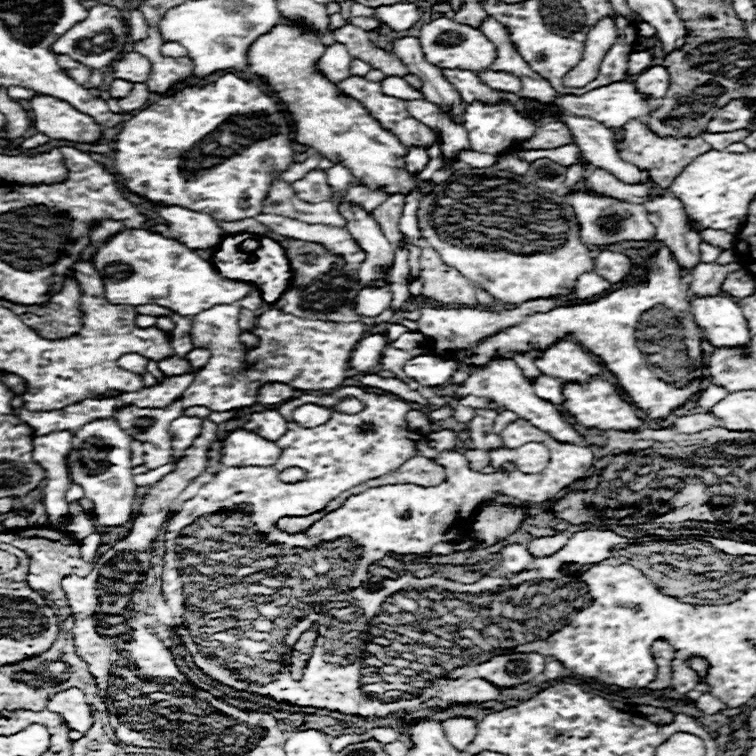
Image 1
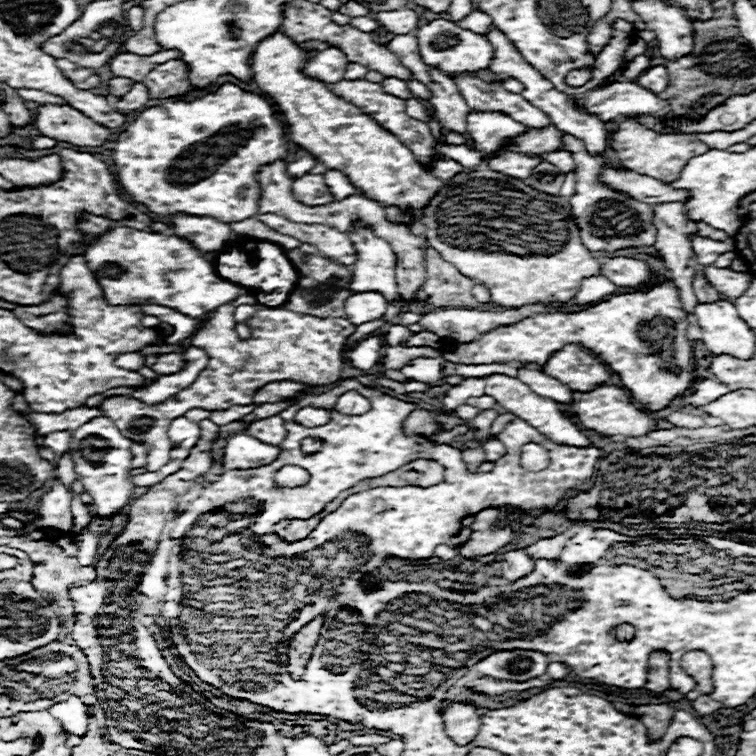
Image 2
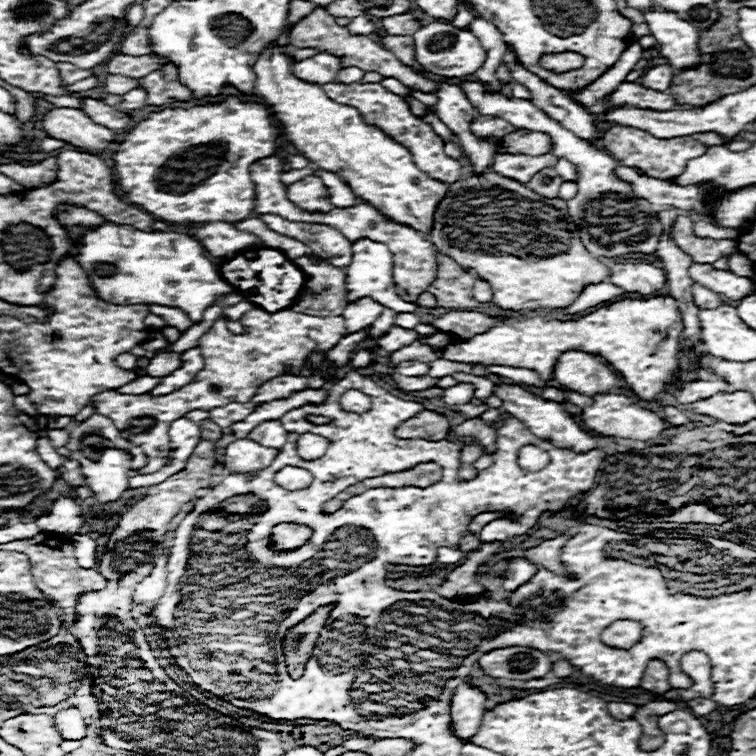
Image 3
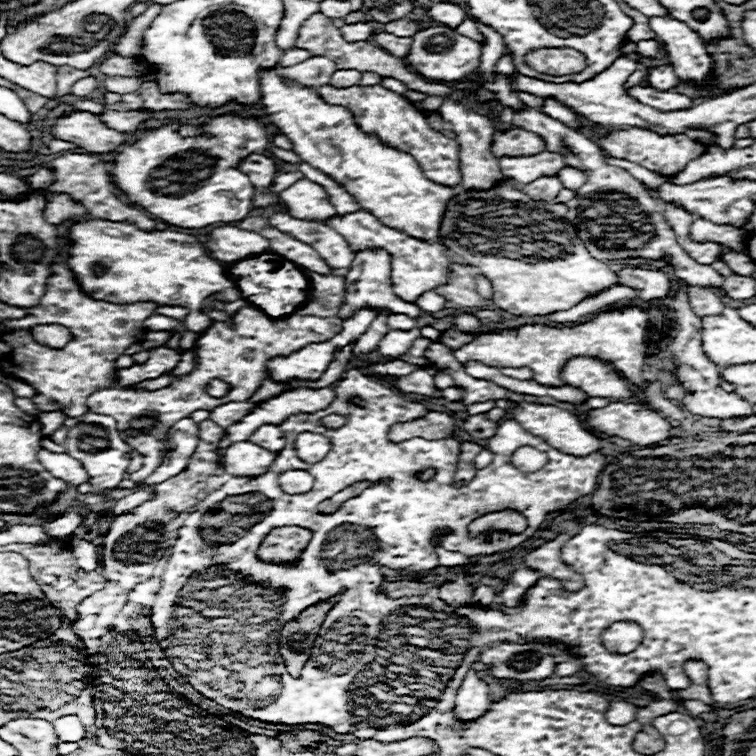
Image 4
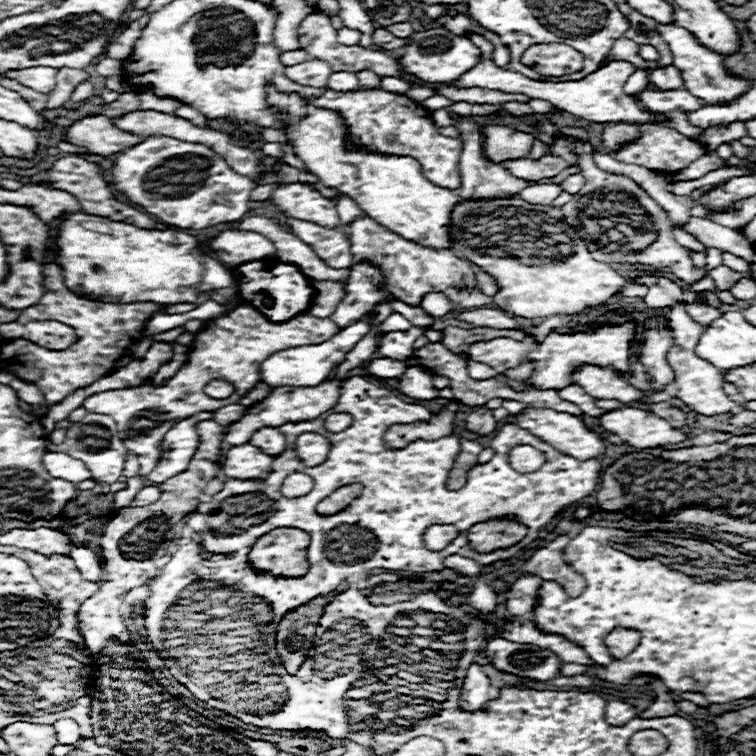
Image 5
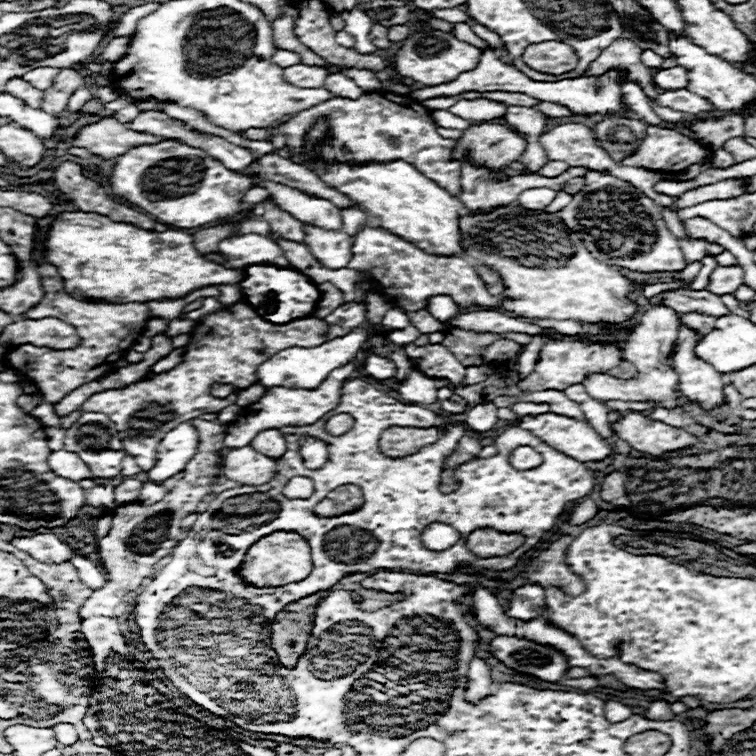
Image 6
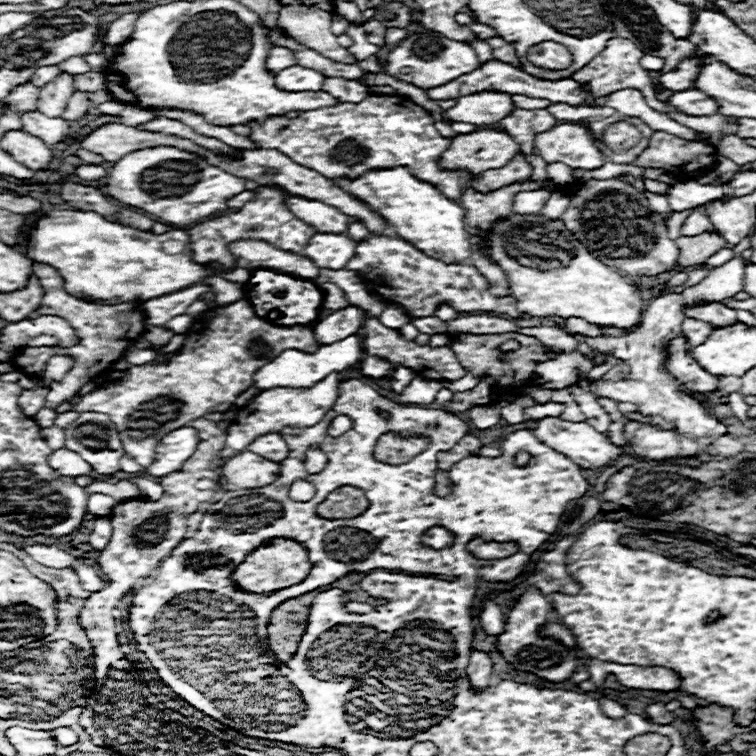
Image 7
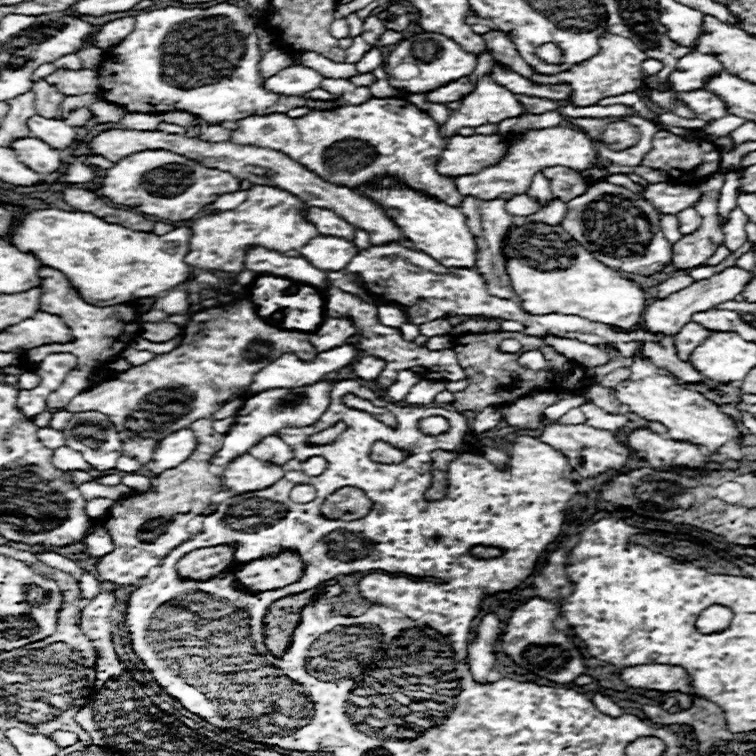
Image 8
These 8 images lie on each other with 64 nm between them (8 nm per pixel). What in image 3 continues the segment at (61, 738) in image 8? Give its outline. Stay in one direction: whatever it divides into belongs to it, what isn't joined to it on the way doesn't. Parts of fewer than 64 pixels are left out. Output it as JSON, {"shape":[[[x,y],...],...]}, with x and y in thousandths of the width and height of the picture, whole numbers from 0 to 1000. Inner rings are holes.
{"shape":[[[101,934],[79,939],[71,947],[71,958],[74,963],[79,963],[79,971],[85,974],[85,979],[106,979],[114,974],[114,955]]]}

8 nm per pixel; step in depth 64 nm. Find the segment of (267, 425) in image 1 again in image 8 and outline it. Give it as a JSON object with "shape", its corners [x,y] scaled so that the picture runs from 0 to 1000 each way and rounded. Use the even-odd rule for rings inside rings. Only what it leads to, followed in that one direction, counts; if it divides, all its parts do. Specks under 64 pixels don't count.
{"shape":[[[368,577],[347,579],[339,590],[331,593],[331,598],[333,598],[333,603],[339,603],[344,608],[360,608],[362,614],[370,614],[370,616],[389,603],[386,593]]]}

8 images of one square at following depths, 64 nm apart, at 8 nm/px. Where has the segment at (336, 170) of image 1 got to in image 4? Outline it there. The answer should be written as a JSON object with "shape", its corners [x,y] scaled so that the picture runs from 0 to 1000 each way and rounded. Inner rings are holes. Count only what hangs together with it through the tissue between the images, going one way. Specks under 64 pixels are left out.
{"shape":[[[399,214],[399,217],[394,217],[394,220],[384,220],[384,225],[397,225],[397,228],[402,228],[402,233],[407,233],[410,238],[423,241],[423,243],[429,246],[429,251],[434,254],[434,259],[437,259],[437,265],[439,265],[439,270],[442,270],[442,275],[444,275],[447,283],[471,280],[471,275],[476,275],[476,270],[466,262],[466,257],[460,257],[444,238],[439,238],[437,233],[431,233],[431,230],[426,230],[423,225],[413,222],[410,217]]]}

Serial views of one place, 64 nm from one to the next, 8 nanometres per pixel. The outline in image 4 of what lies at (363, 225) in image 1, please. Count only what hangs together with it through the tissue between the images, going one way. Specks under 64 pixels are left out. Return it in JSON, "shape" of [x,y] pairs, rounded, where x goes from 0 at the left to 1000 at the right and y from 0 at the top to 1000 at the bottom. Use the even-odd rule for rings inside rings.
{"shape":[[[484,328],[484,333],[471,333],[466,352],[460,354],[460,362],[455,365],[455,376],[458,376],[458,392],[455,392],[455,402],[450,407],[450,421],[458,421],[460,415],[466,415],[468,410],[479,407],[479,405],[495,405],[495,407],[513,407],[521,415],[537,415],[542,421],[553,421],[556,407],[550,402],[534,399],[529,397],[521,384],[519,384],[519,373],[516,373],[516,336],[505,328]]]}

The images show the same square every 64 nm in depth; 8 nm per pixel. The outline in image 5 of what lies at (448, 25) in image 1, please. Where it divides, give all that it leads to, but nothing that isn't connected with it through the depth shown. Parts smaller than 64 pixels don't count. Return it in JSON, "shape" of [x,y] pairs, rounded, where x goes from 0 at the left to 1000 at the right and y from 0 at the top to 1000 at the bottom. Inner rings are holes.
{"shape":[[[585,34],[561,42],[548,42],[542,48],[540,63],[532,66],[532,77],[529,77],[532,93],[537,98],[545,98],[566,111],[595,111],[606,106],[614,95],[624,93],[632,82],[635,82],[635,63],[624,58],[619,50],[603,48]]]}

